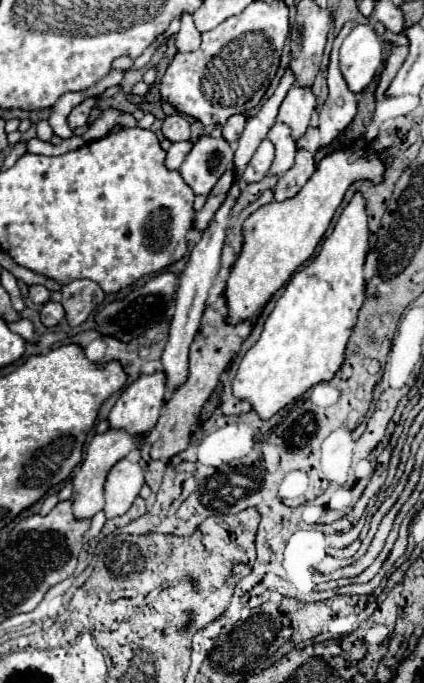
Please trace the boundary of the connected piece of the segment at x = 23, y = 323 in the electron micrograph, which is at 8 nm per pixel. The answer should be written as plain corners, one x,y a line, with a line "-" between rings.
20,319
20,321
16,321
16,323
8,323
8,327
10,327
10,331
18,333
18,335
24,337
26,341
36,341
34,327
32,327
32,323
30,323
28,319

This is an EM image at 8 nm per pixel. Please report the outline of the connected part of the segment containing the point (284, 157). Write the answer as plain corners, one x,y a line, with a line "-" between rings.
274,123
272,129
268,131
268,139
276,147
276,157
272,161
272,167
268,175
282,175
294,165
294,153
296,153
296,143
290,137
290,129
284,123

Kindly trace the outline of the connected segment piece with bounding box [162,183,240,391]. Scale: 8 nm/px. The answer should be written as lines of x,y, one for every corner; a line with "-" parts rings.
234,183
228,197
226,197
226,201
224,201
224,205
218,209
218,213
210,221
208,229
204,231
202,239
192,249
190,261
188,261
184,273
180,275
180,285
178,285
178,291
176,291
178,299
176,299
176,309
174,309
172,325
170,325
170,339
168,339
166,349
162,353
162,369
164,369
164,375
166,375
166,387
170,391
176,391
180,385
184,385
184,381
188,377
188,349
190,349
190,343
194,341
194,335
196,335
198,325
200,325
200,317
202,317
202,313
206,309
210,287
212,287
212,283
214,283
214,279
216,279
216,275
220,271
220,251
222,251
224,237
226,237
230,209
236,203
238,193
240,193
238,183

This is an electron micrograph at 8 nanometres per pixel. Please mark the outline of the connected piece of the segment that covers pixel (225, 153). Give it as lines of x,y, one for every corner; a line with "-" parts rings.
200,137
180,167
182,179
192,187
194,195
208,195
222,173
232,167
234,151
228,141

